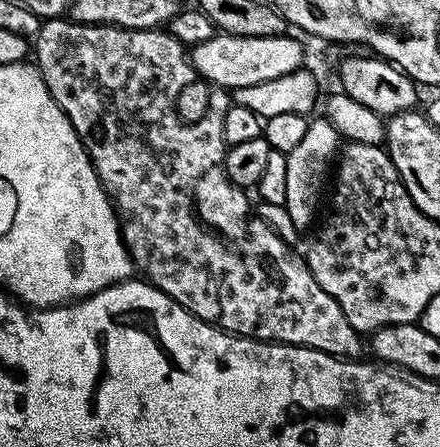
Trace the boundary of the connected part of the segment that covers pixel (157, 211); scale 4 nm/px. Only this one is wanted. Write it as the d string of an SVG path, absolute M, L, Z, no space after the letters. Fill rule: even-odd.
M58 16L42 21L39 32L35 39L35 65L47 92L59 104L61 111L67 116L67 120L75 128L83 148L89 154L91 164L103 184L110 202L113 203L118 215L121 227L121 239L125 242L125 248L129 251L129 257L133 259L134 267L145 274L153 270L153 258L161 266L166 266L173 273L173 287L171 293L177 299L182 308L195 315L205 326L218 330L234 340L242 342L262 342L272 346L311 346L315 350L321 350L324 354L330 354L344 362L353 362L358 357L359 346L349 335L350 323L345 321L344 316L335 308L335 304L315 284L312 274L309 273L308 265L300 262L295 255L286 247L280 246L260 226L252 213L245 211L245 206L240 202L236 193L230 192L222 185L218 177L218 155L219 143L217 133L219 132L219 116L223 109L222 103L216 97L208 98L203 91L197 90L189 98L189 115L184 118L177 114L181 105L185 102L185 93L191 90L191 82L181 82L181 74L169 66L169 50L157 42L157 38L149 38L149 30L128 30L118 26L96 26L95 24L83 24L75 22L65 16ZM165 102L165 110L170 116L166 122L157 123L157 114L153 106L161 106Z

